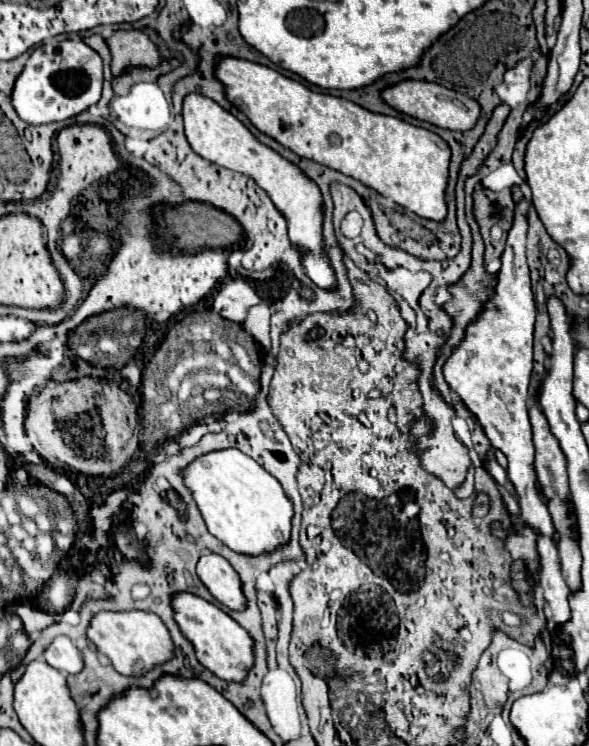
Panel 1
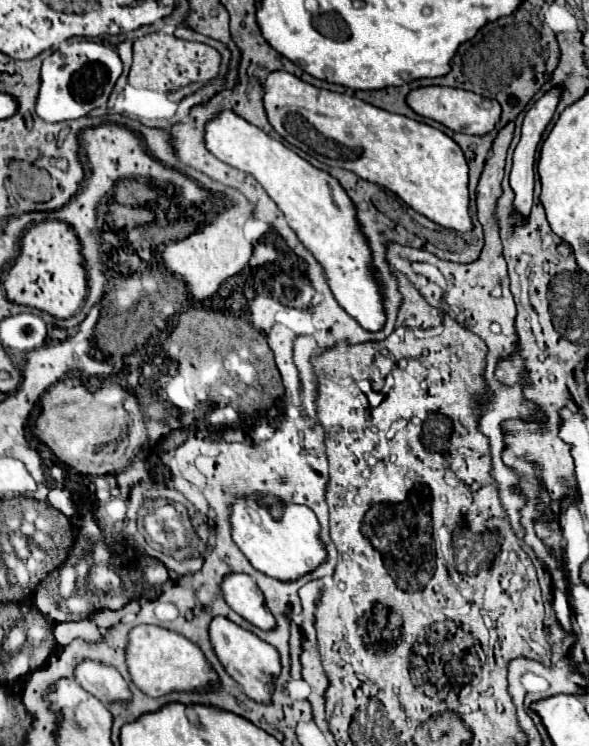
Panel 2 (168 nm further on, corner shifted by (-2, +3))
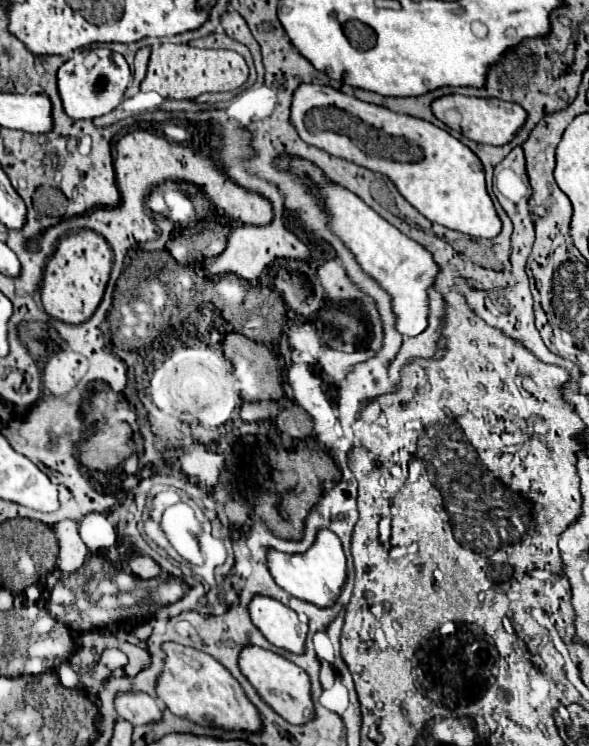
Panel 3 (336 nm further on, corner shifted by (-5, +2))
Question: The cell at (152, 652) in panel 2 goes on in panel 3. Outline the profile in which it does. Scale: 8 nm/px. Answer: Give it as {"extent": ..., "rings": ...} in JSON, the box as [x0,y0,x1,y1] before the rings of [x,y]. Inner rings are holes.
{"extent":[156,642,260,730],"rings":[[[164,642],[162,652],[166,656],[164,670],[156,680],[156,694],[172,714],[228,730],[260,730],[258,710],[216,658],[176,642]]]}

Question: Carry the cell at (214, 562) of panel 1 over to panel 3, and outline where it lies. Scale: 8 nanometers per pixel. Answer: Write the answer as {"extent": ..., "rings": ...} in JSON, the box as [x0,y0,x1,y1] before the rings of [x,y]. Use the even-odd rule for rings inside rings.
{"extent":[248,594,308,654],"rings":[[[254,594],[248,602],[248,614],[270,644],[298,654],[304,652],[308,624],[300,622],[294,610],[270,596]]]}

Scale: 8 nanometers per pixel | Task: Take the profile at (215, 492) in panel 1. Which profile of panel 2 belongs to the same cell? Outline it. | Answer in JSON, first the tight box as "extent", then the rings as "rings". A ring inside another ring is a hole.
{"extent":[231,499,327,581],"rings":[[[239,499],[233,505],[231,527],[233,541],[251,565],[277,581],[297,581],[327,561],[327,545],[319,539],[321,525],[315,513],[305,505],[287,505],[285,515],[275,521],[269,509],[259,507],[253,499]]]}

